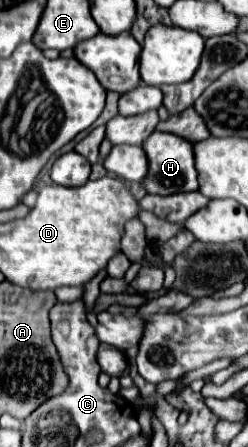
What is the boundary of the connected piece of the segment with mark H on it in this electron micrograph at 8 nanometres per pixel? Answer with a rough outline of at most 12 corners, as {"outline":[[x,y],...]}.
{"outline":[[154,131],[142,149],[148,193],[198,189],[194,145]]}

